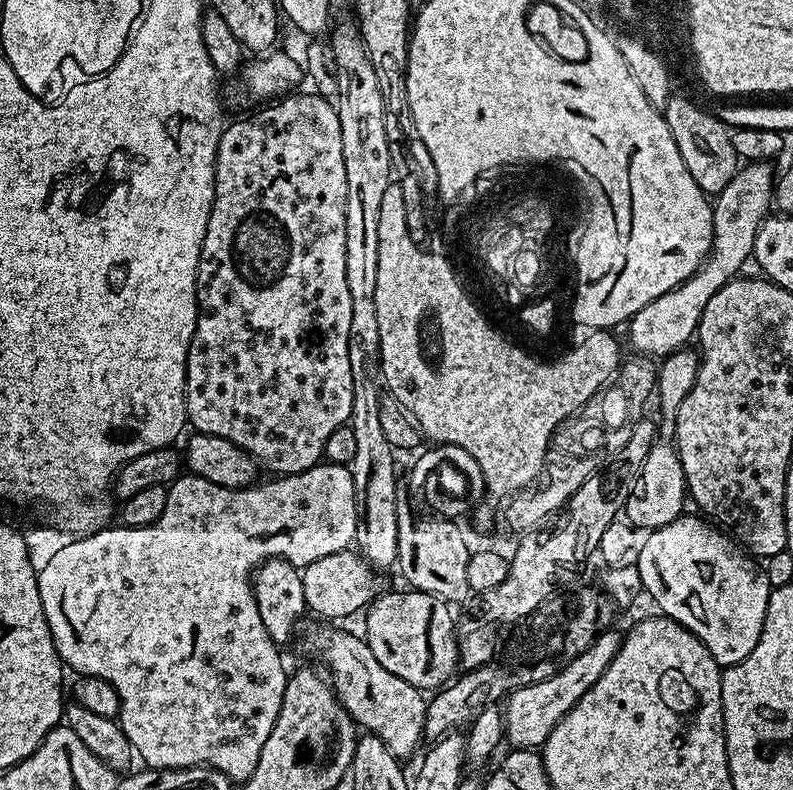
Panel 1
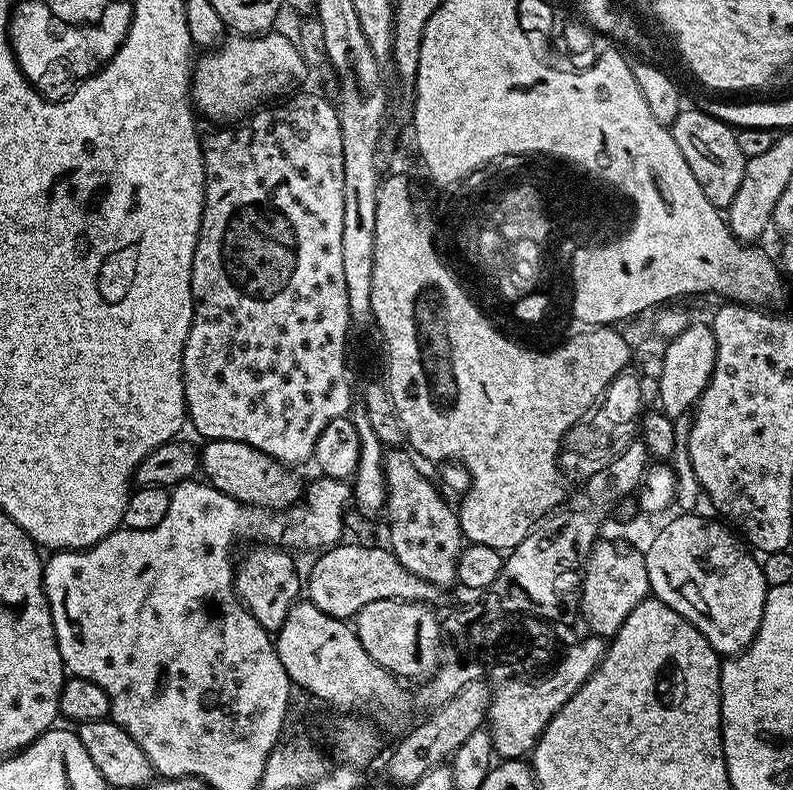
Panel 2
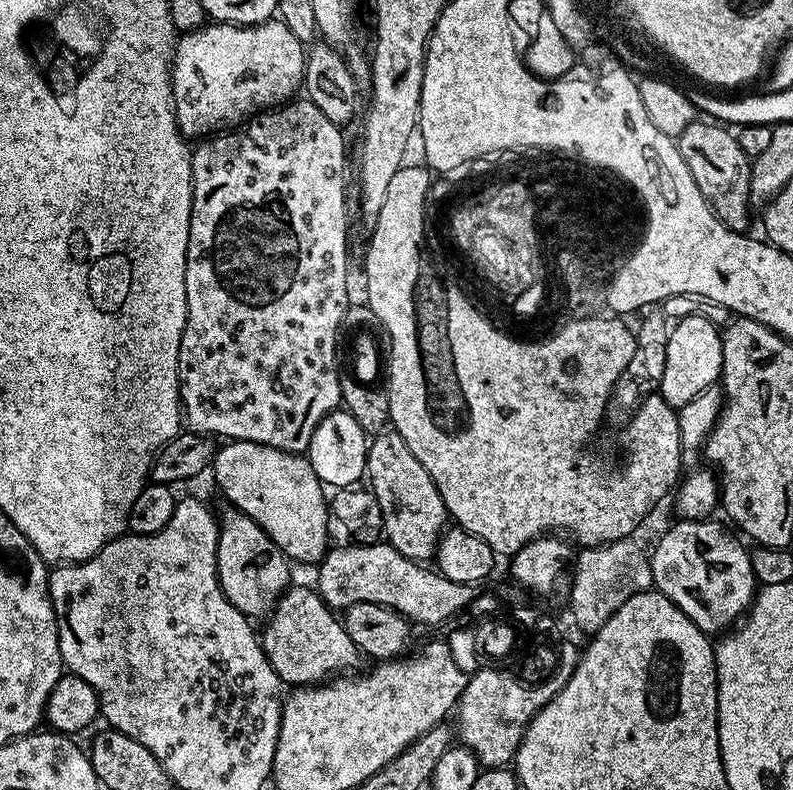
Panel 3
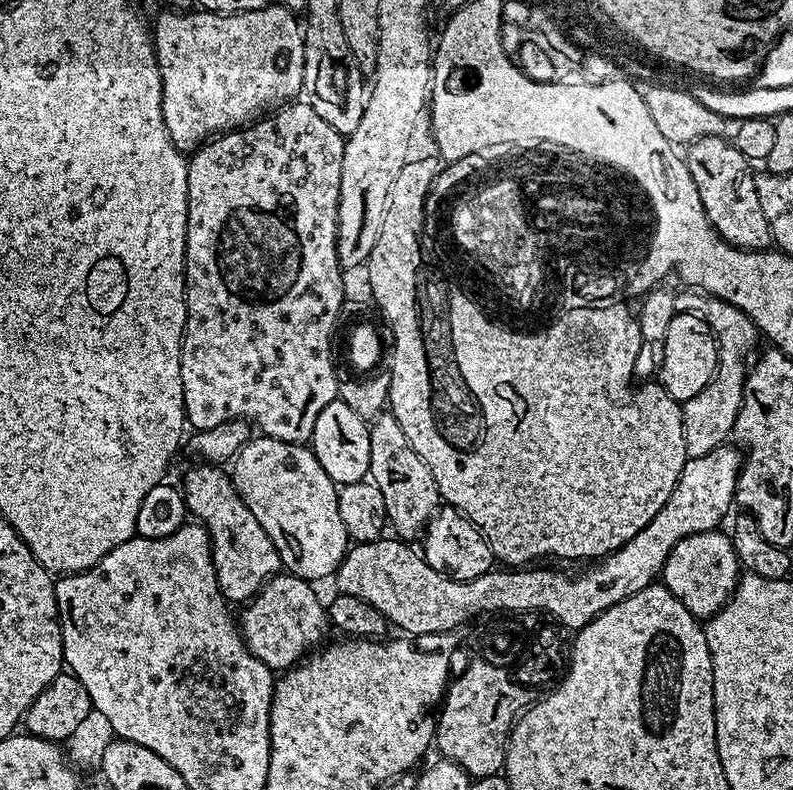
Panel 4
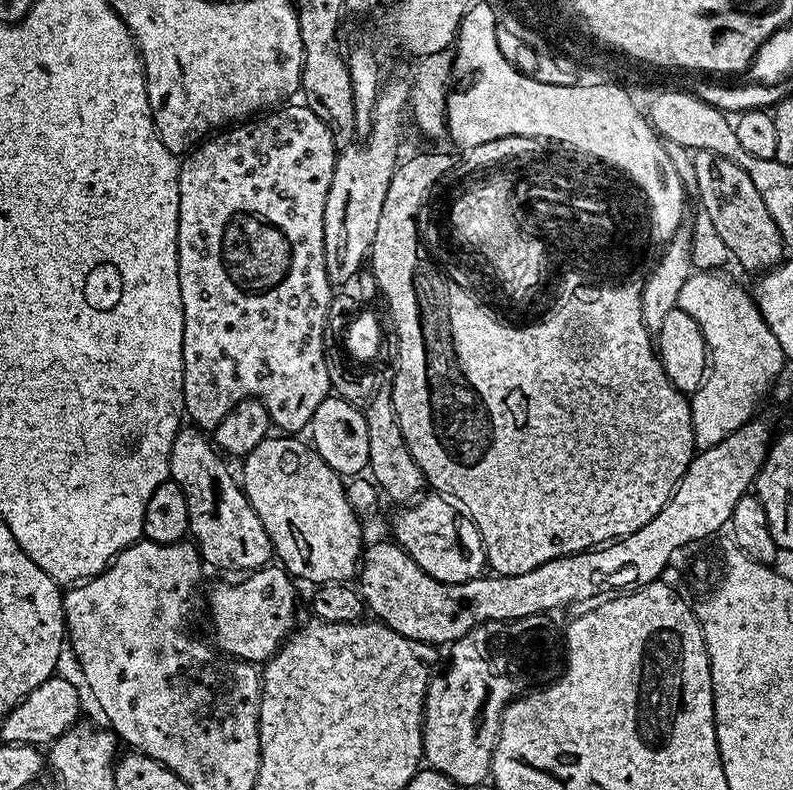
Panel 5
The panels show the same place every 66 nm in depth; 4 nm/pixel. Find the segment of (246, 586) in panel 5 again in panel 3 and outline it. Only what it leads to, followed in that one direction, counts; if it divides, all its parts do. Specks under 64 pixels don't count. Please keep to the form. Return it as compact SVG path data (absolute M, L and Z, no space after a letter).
M289 587L272 609L266 623L264 632L262 628L260 645L270 666L274 666L274 674L278 674L285 685L316 686L332 678L332 675L335 677L355 669L352 667L362 660L360 649L350 642L350 634L346 634L343 619L329 608L315 587Z

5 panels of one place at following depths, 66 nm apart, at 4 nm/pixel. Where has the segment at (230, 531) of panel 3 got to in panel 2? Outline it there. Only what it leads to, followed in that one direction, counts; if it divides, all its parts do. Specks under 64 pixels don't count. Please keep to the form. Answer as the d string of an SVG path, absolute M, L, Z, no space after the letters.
M257 543L244 557L239 557L234 568L236 593L246 606L248 613L265 628L269 634L275 634L286 622L286 614L295 606L302 596L302 572L296 569L292 561L293 553L275 544Z

